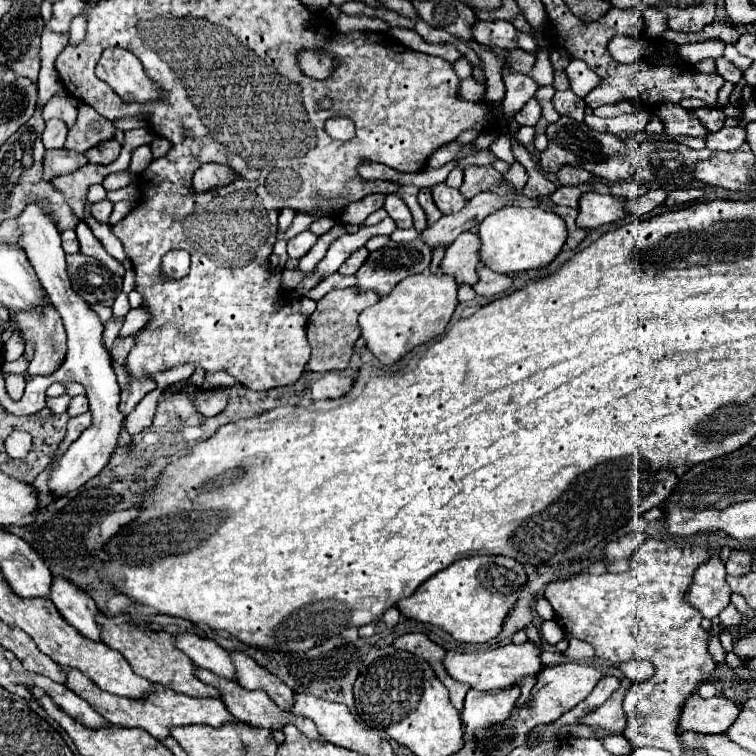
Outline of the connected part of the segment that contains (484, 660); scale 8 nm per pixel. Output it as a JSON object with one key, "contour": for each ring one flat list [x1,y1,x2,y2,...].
{"contour":[[524,641,522,645,508,643,504,647,496,647,496,649,484,651,484,653,454,653,454,651,446,651,444,667,446,667,450,677,454,677,456,681,468,683,474,689,482,689,482,691,506,689,506,687,516,685,520,677,534,675,534,673,538,673,542,669,540,653,542,651,532,641]]}

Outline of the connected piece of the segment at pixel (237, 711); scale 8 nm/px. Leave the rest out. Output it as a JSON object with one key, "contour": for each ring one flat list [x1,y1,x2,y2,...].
{"contour":[[194,667,194,673,198,675,200,681,204,681,204,683,208,683,208,685,212,685,214,689,220,691,222,703,228,707,228,711,234,715,236,721,246,721,246,723,250,723,250,725,264,727,264,729,270,729,270,731,282,729,284,725,292,723,292,725,296,725,306,737,310,737,310,739,322,739,322,737,318,735,318,731,316,731,316,727,314,727,314,723,312,723,310,719,296,717,296,715,290,713,290,711,282,711,282,709,268,697,266,691,246,691,246,689,240,687,236,681,232,681,232,679,222,679,220,675,214,675,214,673,210,673,210,671,204,671,202,667]]}

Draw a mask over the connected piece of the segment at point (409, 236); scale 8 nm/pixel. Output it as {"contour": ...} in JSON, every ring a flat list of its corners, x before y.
{"contour":[[412,227,412,229,396,229,392,235,390,235,390,239,392,241,396,241,396,243,400,243,400,241,412,241,412,239,416,239,418,237,418,231]]}

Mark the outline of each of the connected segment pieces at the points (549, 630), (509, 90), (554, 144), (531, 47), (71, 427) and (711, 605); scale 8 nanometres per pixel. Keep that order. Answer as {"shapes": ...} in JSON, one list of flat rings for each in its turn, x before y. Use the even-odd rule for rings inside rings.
{"shapes":[[[544,621,540,625,540,631,542,631,542,639,550,645,556,645,564,637,564,631,560,629,560,625,556,621]],[[504,67,504,83,506,83,506,97,502,101,502,109,506,117,514,117,536,93,538,85,528,77,510,71]],[[560,117,556,123,548,125,546,137,548,137,548,149,540,153,540,169,544,173,556,173,562,165,574,165,590,171,596,177,608,179,610,183,632,177,628,167,630,163,628,163,626,141,618,139,612,133,598,133,590,129,586,123,578,123,570,117]],[[518,31,518,47,522,47,522,49,526,49,526,51,530,51,530,53,536,53,536,39,534,39,534,35,532,33,522,33,522,31]],[[82,413,82,415,72,417,72,419,68,421,66,437,64,437,64,439,62,439,62,443,60,443,60,447,58,447,56,455,54,455,54,461,56,461,56,459,60,459,60,457,66,453,66,449,70,447,70,443,74,443,86,427,90,427,90,413]],[[712,555,696,569,686,601,694,605,704,619,714,619,730,603,730,595,732,589,726,583,724,563,718,555]]]}

